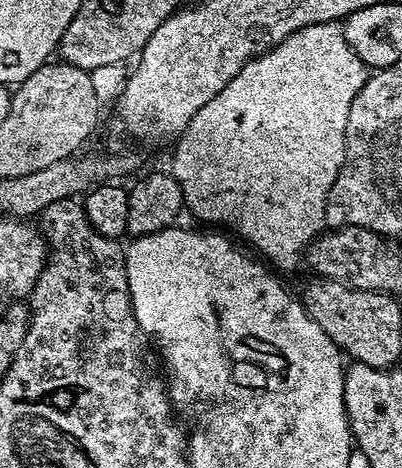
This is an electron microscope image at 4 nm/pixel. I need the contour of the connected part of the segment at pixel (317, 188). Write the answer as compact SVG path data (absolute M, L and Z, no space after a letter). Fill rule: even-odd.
M332 21L304 27L284 39L284 43L254 58L231 79L228 87L220 91L220 95L216 95L216 99L208 102L208 113L200 111L200 115L192 117L185 135L175 144L177 147L170 161L170 171L184 171L180 173L186 177L186 189L182 192L183 204L206 221L227 221L228 224L235 225L239 235L247 237L263 253L261 256L271 266L279 265L282 269L296 268L298 260L303 260L310 242L323 232L326 225L326 196L329 195L329 189L345 163L348 111L352 107L352 99L356 99L360 87L364 87L367 76L368 66L352 51L343 26Z

